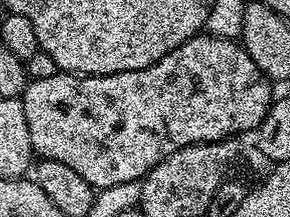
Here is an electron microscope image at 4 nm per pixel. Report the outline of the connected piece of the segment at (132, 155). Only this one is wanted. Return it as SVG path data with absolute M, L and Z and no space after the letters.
M201 34L190 37L186 42L182 42L182 46L170 50L170 54L158 58L158 62L154 62L142 70L126 70L105 76L81 76L60 72L54 78L28 80L24 86L22 99L24 101L24 113L26 114L26 126L30 126L30 142L32 143L33 153L45 160L63 162L65 166L71 166L77 174L82 174L82 178L86 178L86 182L90 182L93 188L99 190L118 186L119 183L134 183L143 180L144 175L151 168L158 166L158 162L162 162L162 158L170 158L170 154L174 154L186 146L209 144L210 142L236 138L239 137L239 132L255 133L256 129L260 127L262 118L266 118L266 114L272 105L274 99L272 88L274 88L273 81L264 76L262 70L258 70L258 66L254 66L250 54L246 54L243 44L235 39Z

